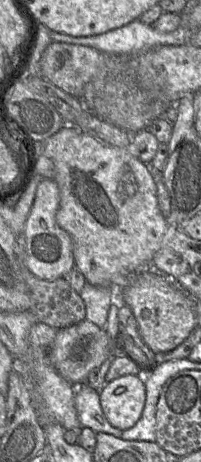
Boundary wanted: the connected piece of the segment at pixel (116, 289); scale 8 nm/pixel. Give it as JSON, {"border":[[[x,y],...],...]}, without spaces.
{"border":[[[86,283],[80,291],[85,307],[86,319],[104,329],[107,324],[109,310],[115,301],[120,301],[123,286],[100,287]]]}

